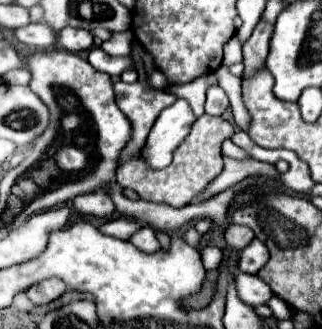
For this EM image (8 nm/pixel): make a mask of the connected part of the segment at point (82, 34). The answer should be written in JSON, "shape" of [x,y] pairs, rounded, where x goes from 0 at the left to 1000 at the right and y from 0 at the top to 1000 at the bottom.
{"shape":[[[196,85],[183,91],[183,146],[214,158],[252,158],[276,152],[289,140],[289,103],[276,91],[252,85]]]}

